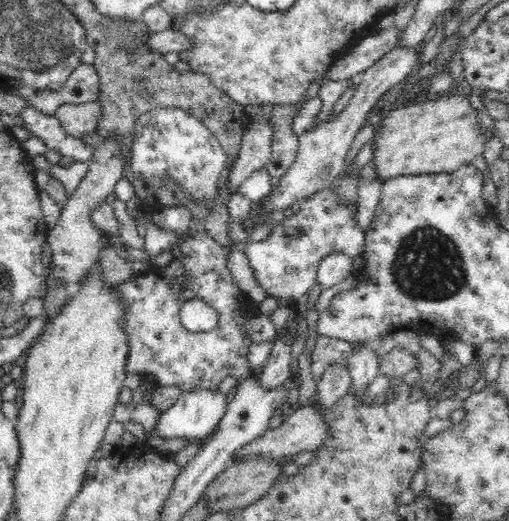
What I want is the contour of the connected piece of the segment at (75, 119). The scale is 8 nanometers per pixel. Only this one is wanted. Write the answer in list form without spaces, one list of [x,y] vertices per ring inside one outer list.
[[[97,100],[83,104],[61,103],[55,111],[63,130],[73,138],[82,139],[98,127],[102,106]]]

